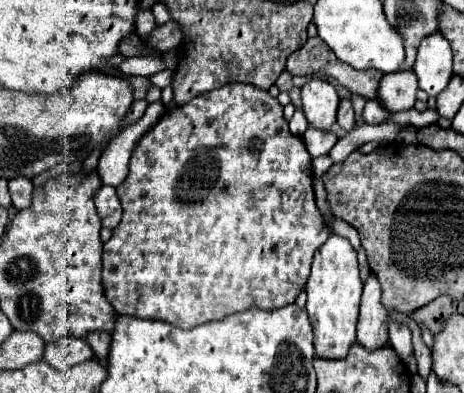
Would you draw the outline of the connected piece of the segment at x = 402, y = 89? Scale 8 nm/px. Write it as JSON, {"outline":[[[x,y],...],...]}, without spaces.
{"outline":[[[413,70],[385,74],[385,80],[381,80],[381,102],[389,112],[413,108],[415,94],[417,94],[417,76]]]}

